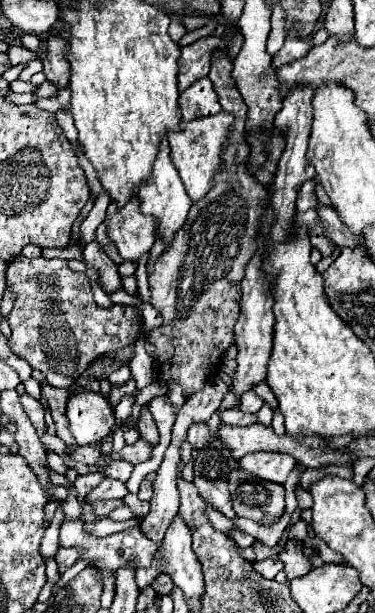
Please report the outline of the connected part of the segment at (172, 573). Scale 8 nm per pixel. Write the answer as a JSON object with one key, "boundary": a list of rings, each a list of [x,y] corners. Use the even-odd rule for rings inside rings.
{"boundary":[[[177,515],[173,517],[173,521],[169,523],[169,529],[165,533],[165,539],[161,543],[161,549],[155,555],[157,561],[161,561],[157,567],[137,567],[135,569],[135,577],[137,577],[137,585],[139,589],[151,585],[153,580],[165,573],[171,577],[171,581],[185,593],[185,597],[201,597],[201,589],[203,589],[203,577],[201,577],[201,563],[197,561],[193,549],[191,549],[191,537],[189,537],[189,527],[185,525],[183,517]]]}

